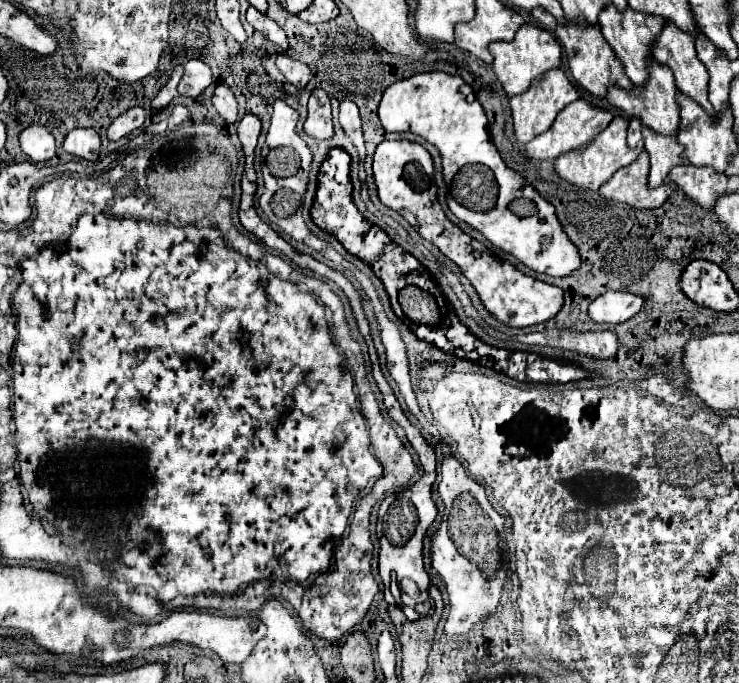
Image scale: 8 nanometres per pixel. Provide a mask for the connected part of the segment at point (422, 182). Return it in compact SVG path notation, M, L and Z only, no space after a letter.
M382 141L374 153L374 183L380 201L398 211L426 241L434 243L450 261L454 261L460 271L468 277L476 289L486 311L508 327L528 327L552 319L562 307L562 289L528 277L514 269L508 261L500 261L486 247L462 233L454 223L450 223L436 199L436 183L432 179L434 167L430 153L412 141Z

